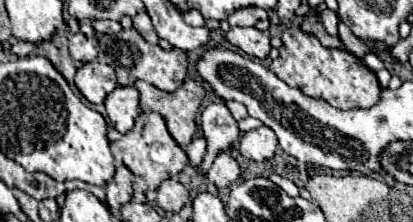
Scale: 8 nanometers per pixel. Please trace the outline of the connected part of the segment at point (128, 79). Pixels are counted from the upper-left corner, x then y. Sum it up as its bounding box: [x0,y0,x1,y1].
[98,28,186,92]

